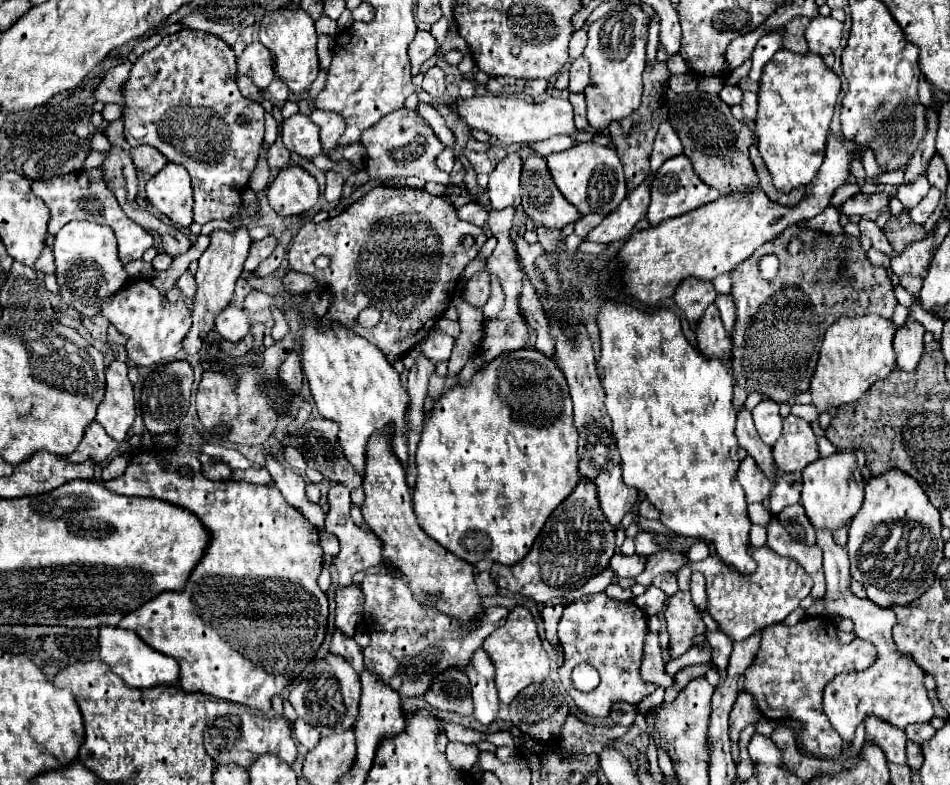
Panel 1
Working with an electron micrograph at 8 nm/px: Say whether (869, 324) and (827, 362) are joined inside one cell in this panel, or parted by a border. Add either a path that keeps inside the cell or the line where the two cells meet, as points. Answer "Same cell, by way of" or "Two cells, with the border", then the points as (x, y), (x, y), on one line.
Same cell, by way of (867, 335), (855, 358), (829, 367)

